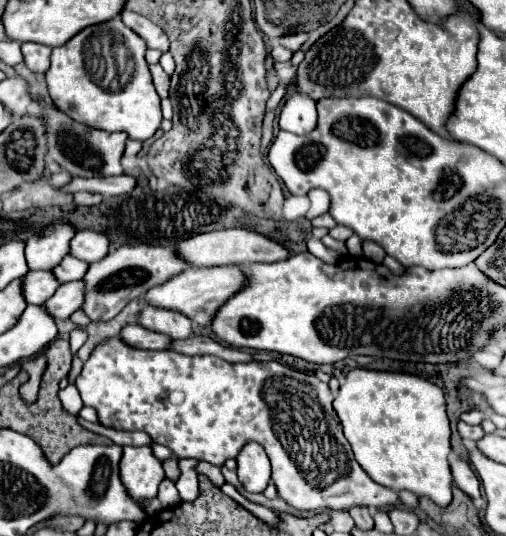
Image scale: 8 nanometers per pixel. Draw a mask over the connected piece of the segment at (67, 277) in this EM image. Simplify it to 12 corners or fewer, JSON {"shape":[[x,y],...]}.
{"shape":[[68,254],[56,268],[60,282],[80,280],[88,262]]}

